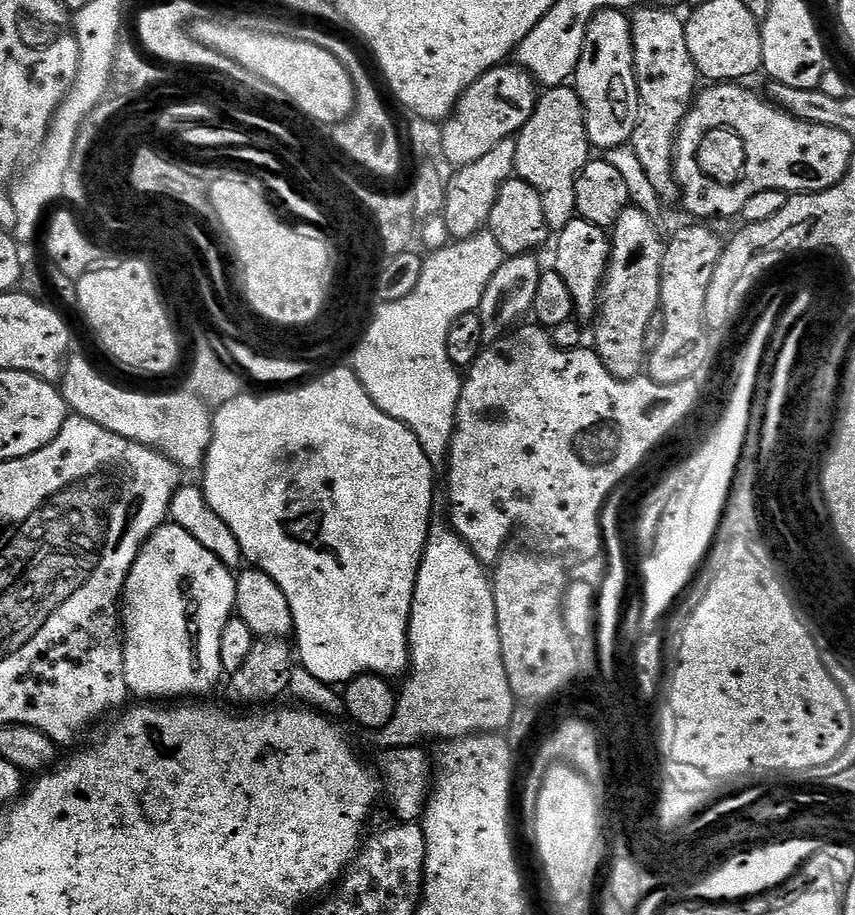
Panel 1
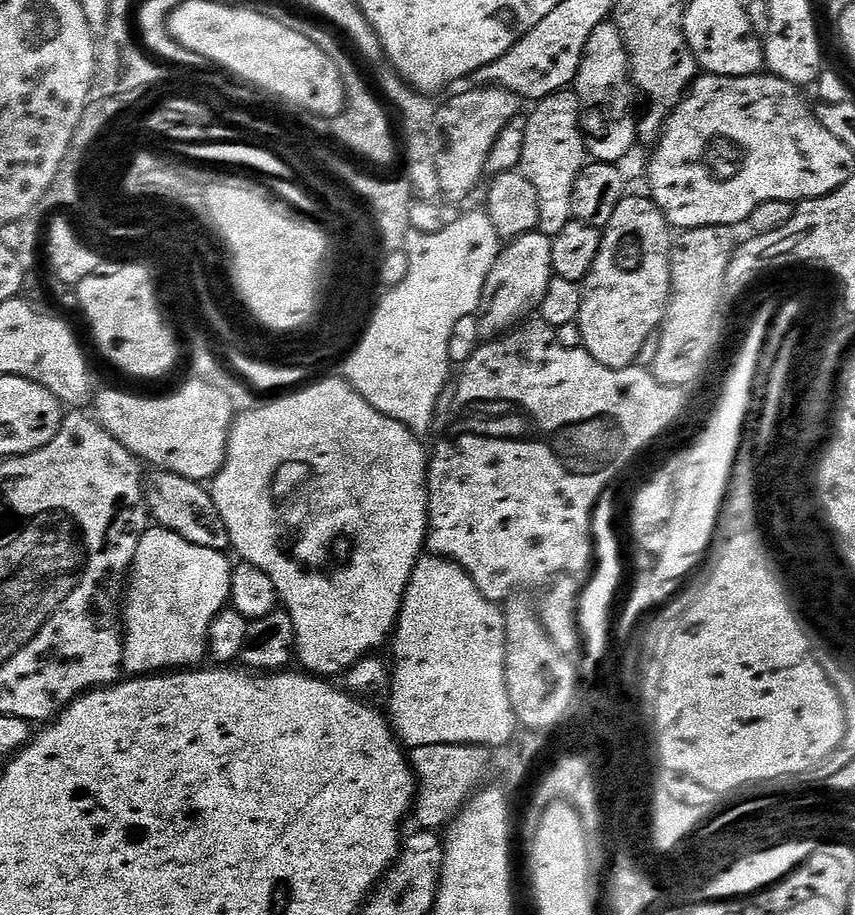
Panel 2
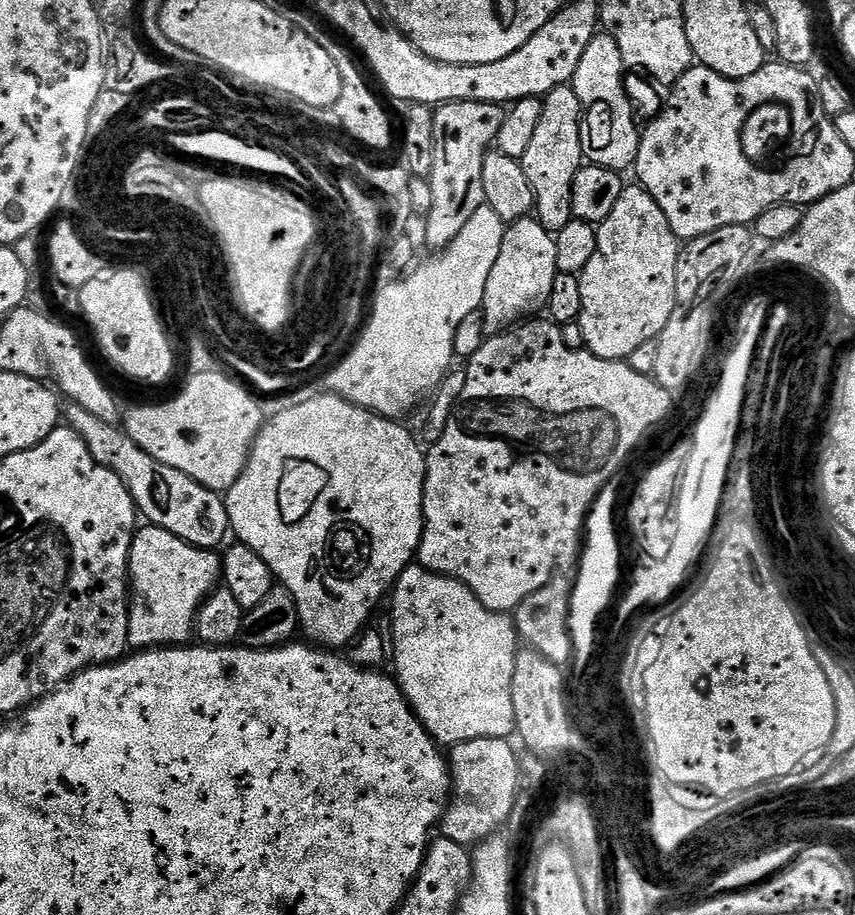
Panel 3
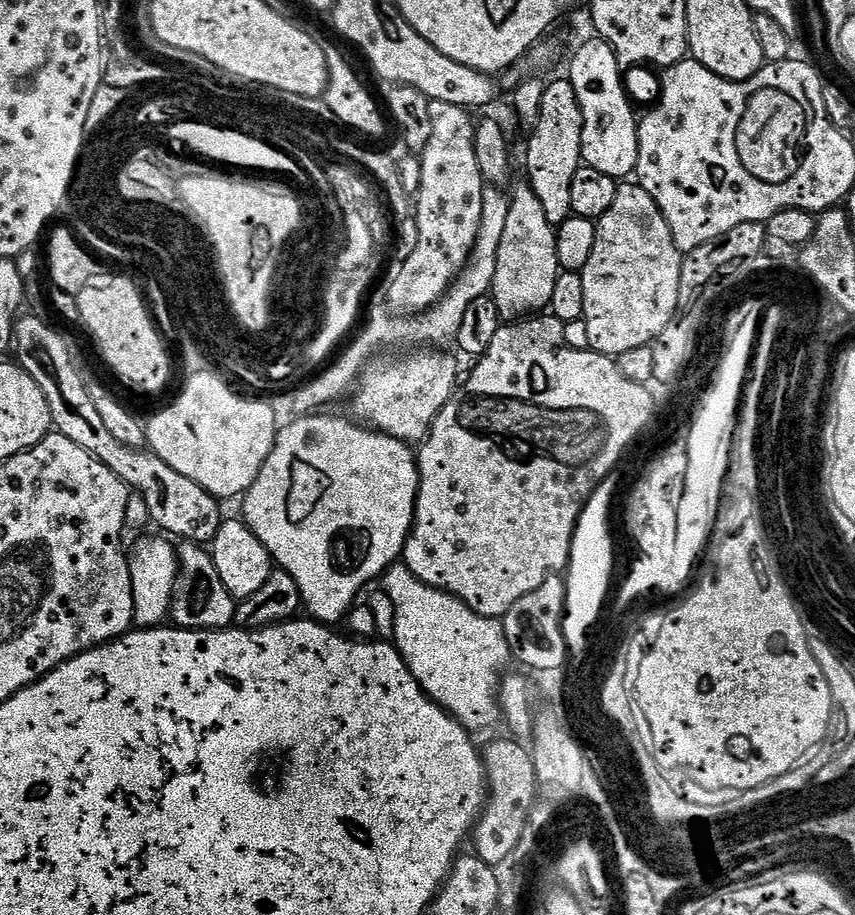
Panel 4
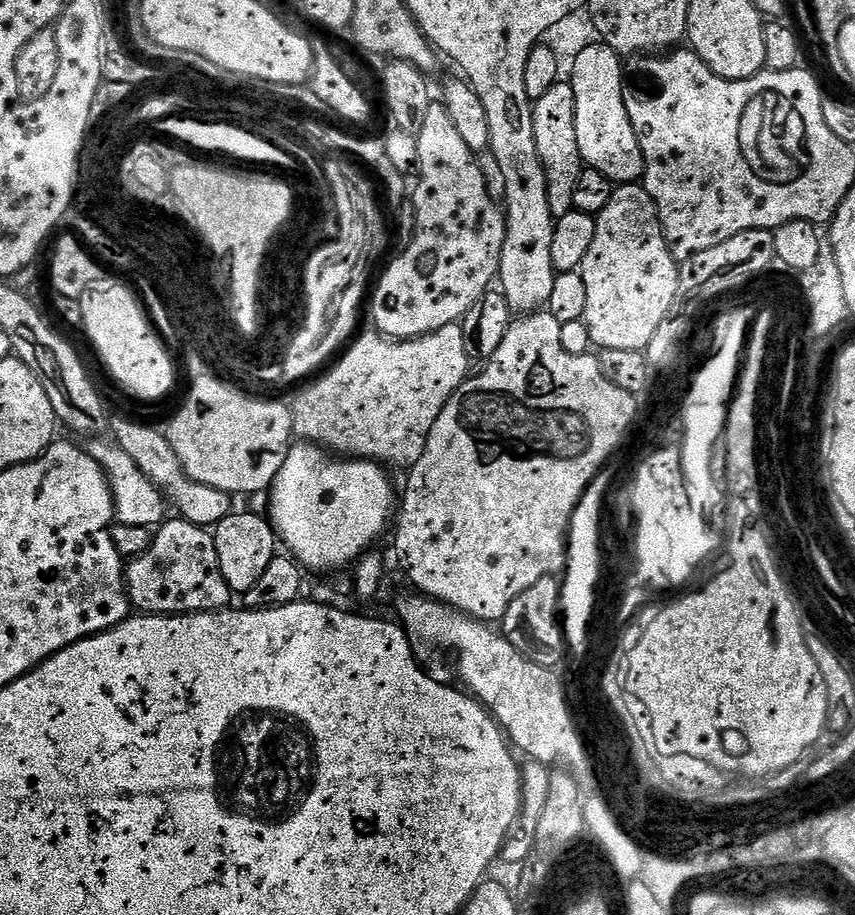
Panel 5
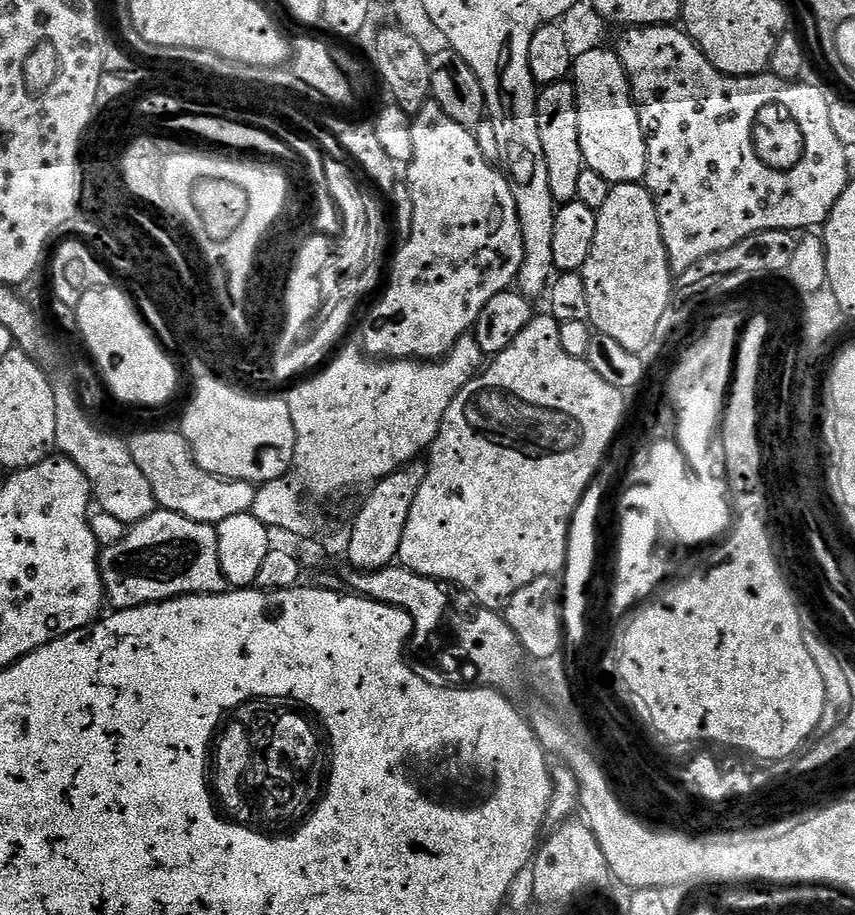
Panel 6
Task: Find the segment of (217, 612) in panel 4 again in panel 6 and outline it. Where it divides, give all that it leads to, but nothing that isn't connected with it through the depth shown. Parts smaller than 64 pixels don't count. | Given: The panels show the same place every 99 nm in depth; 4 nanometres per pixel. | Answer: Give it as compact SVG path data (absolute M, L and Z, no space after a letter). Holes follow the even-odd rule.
M157 510L125 531L122 542L100 553L104 594L113 609L137 608L180 596L217 596L229 591L218 558L215 524L194 522L182 514Z

